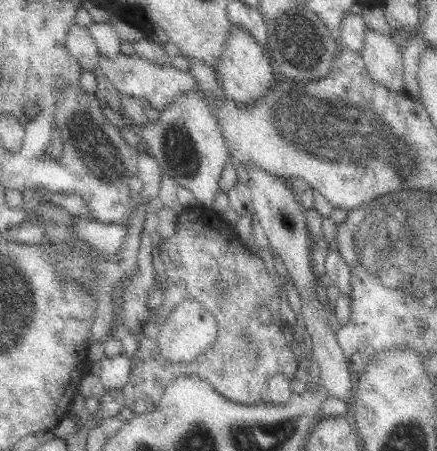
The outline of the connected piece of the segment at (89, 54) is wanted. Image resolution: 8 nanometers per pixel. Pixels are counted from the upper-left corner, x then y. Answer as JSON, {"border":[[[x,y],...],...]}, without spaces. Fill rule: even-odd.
{"border":[[[74,21],[67,30],[65,44],[83,69],[92,70],[97,67],[100,52],[87,27]]]}

